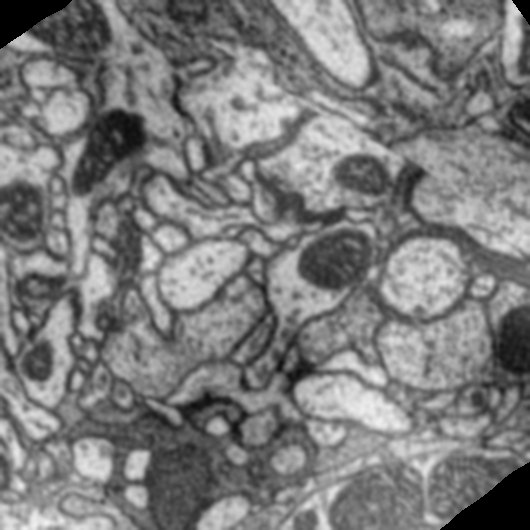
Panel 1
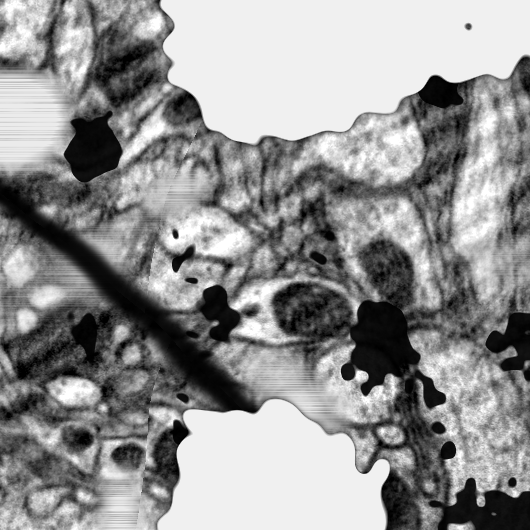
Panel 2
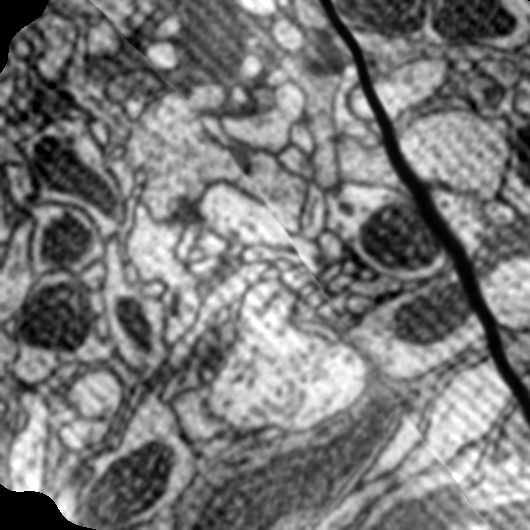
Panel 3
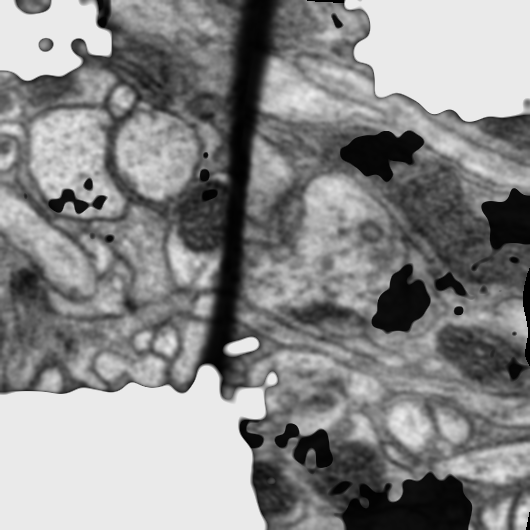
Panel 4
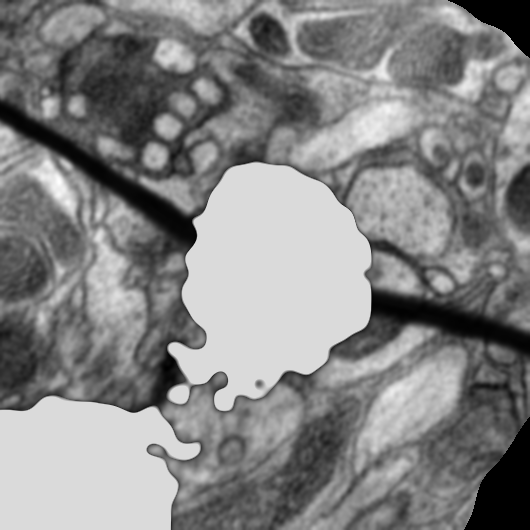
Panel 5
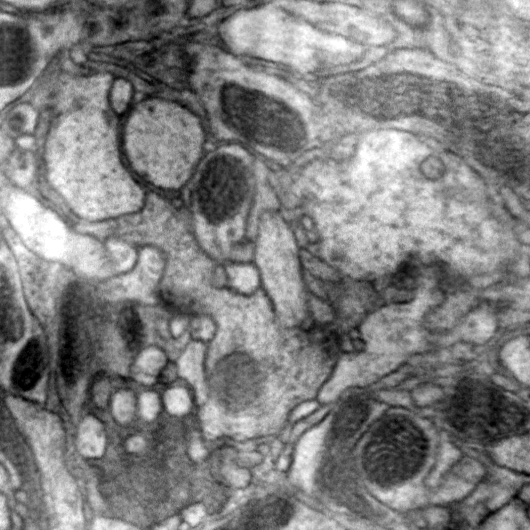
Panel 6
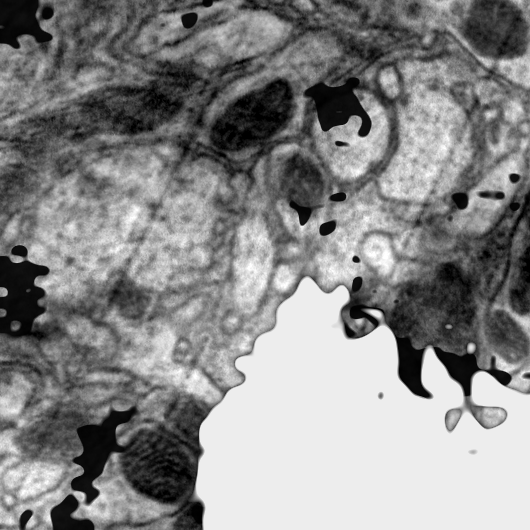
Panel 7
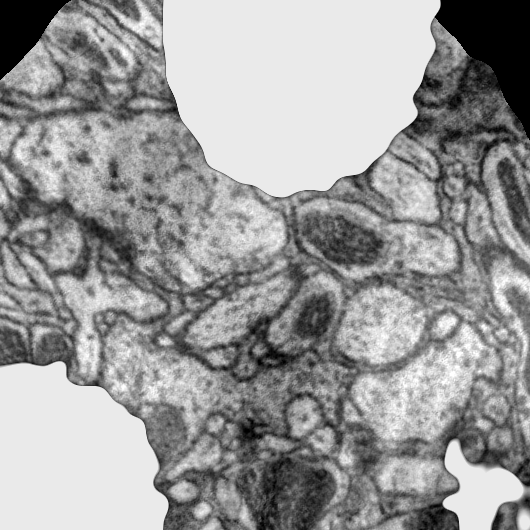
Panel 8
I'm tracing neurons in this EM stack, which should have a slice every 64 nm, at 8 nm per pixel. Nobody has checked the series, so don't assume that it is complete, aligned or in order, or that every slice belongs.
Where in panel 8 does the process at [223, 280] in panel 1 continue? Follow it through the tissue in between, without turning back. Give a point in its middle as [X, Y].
[231, 318]

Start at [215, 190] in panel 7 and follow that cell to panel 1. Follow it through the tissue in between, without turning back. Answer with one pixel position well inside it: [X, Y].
[240, 103]

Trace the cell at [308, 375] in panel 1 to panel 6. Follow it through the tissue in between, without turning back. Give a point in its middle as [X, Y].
[41, 230]

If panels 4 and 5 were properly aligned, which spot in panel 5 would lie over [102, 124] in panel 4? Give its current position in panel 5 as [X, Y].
[424, 257]

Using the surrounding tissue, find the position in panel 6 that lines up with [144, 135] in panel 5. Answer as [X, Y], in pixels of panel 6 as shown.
[167, 420]

